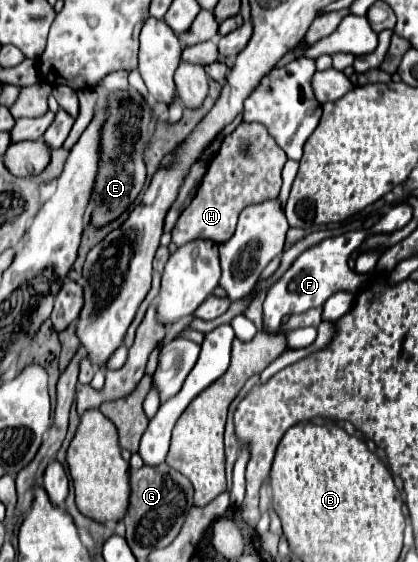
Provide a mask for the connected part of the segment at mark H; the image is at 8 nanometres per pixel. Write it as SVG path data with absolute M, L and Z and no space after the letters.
M241 123L231 135L223 139L221 149L209 163L197 195L179 215L179 221L173 227L173 243L181 247L195 239L209 239L213 243L229 241L229 237L235 233L237 217L245 207L269 201L279 195L281 169L285 161L287 155L275 145L263 125Z

